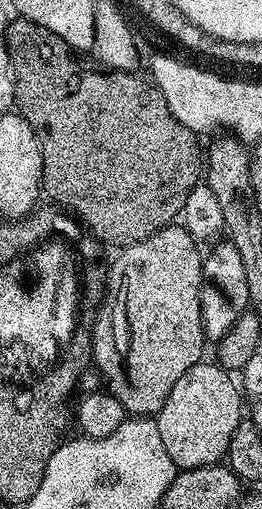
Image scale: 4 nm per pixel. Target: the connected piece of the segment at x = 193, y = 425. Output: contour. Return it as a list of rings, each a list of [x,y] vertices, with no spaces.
[[[199,361],[172,385],[172,393],[164,401],[159,409],[156,422],[160,429],[160,441],[164,441],[164,449],[168,449],[168,457],[172,457],[175,468],[191,471],[197,467],[213,467],[221,464],[226,459],[226,451],[232,441],[232,433],[236,433],[238,424],[243,422],[242,399],[243,392],[231,372],[218,366],[217,362]]]

